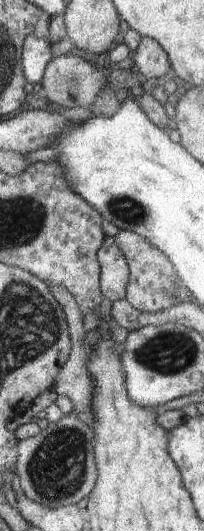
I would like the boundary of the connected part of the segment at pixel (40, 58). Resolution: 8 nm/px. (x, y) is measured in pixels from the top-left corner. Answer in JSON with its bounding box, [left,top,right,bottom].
[21,34,54,82]

